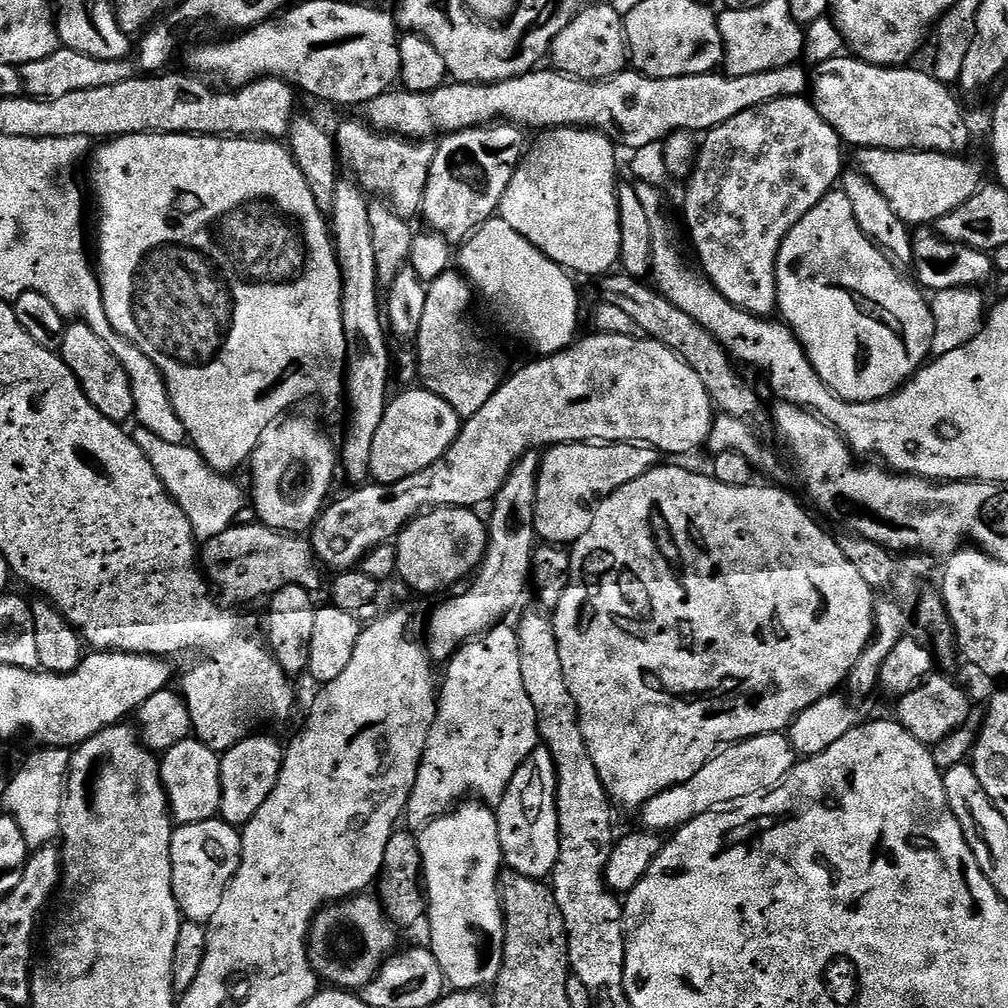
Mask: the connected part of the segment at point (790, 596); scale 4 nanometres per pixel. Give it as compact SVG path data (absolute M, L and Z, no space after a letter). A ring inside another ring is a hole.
M657 466L650 469L646 474L642 474L642 478L634 478L632 482L626 482L626 486L622 486L618 491L606 497L605 500L600 501L600 504L596 507L594 522L590 522L590 530L586 530L586 534L582 534L582 538L578 538L576 543L571 545L572 569L570 570L570 578L566 586L566 594L562 594L558 606L550 616L554 626L554 634L558 638L558 655L562 658L562 674L566 674L566 686L570 686L570 694L574 694L574 702L580 715L582 738L586 742L586 750L594 762L594 770L598 770L598 778L602 782L604 789L608 791L609 797L617 805L620 803L622 807L633 808L633 810L643 808L645 802L650 798L654 798L674 786L678 786L690 778L694 778L694 774L701 769L705 761L712 758L716 749L740 743L750 737L761 736L762 733L785 731L798 713L808 709L810 705L820 701L823 697L831 695L833 691L839 689L836 687L839 685L841 687L847 681L850 670L853 668L854 663L858 662L858 658L861 657L862 650L866 648L868 641L872 639L872 634L876 627L874 589L868 585L866 578L862 578L862 574L858 574L857 568L854 567L854 562L850 562L850 558L846 558L846 554L842 554L839 543L835 539L832 541L808 517L809 509L803 503L800 505L790 493L783 492L780 488L756 488L757 486L735 488L734 486L722 486L722 482L713 480L711 475L708 474L699 476L698 473L691 472L688 468L664 467Z

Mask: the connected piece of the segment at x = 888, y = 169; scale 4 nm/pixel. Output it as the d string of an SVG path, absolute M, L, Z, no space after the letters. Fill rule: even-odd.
M861 148L858 156L860 156L859 171L872 179L874 186L886 198L886 202L890 202L896 217L909 226L935 225L936 221L942 219L946 214L950 214L956 208L961 208L982 187L979 170L970 161L964 160L968 158L960 154L946 152L884 152L881 148Z

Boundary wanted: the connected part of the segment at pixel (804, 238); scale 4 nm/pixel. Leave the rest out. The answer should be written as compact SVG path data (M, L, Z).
M842 190L828 192L822 198L822 202L818 202L818 206L811 208L788 231L776 259L776 303L783 323L787 324L800 340L804 353L810 358L810 362L822 378L822 382L826 382L826 386L830 386L830 390L834 390L844 400L855 404L865 404L871 400L885 400L887 396L899 392L907 381L913 379L916 373L925 367L932 350L934 318L929 297L925 295L921 285L915 279L907 280L895 267L899 268L858 226L858 222L854 218L854 210L850 206L850 198L846 198L846 194Z

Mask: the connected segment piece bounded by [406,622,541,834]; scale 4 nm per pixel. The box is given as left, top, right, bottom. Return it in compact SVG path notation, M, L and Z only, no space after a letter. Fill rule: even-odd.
M501 622L484 635L469 641L447 661L446 668L448 677L445 680L443 677L438 692L436 721L420 759L418 778L414 782L406 813L406 828L413 834L423 832L433 820L447 815L465 798L475 798L489 806L499 805L522 762L526 762L529 754L541 743L534 705L530 703L530 694L526 694L526 686L522 686L518 634L511 623Z

